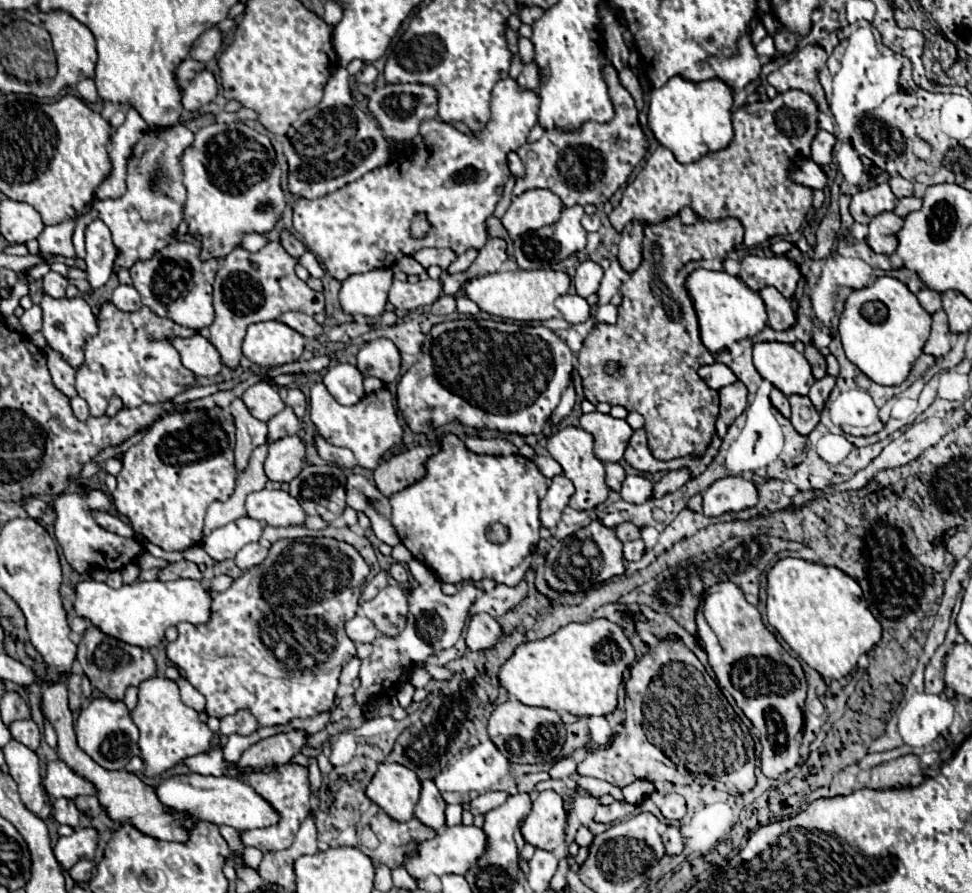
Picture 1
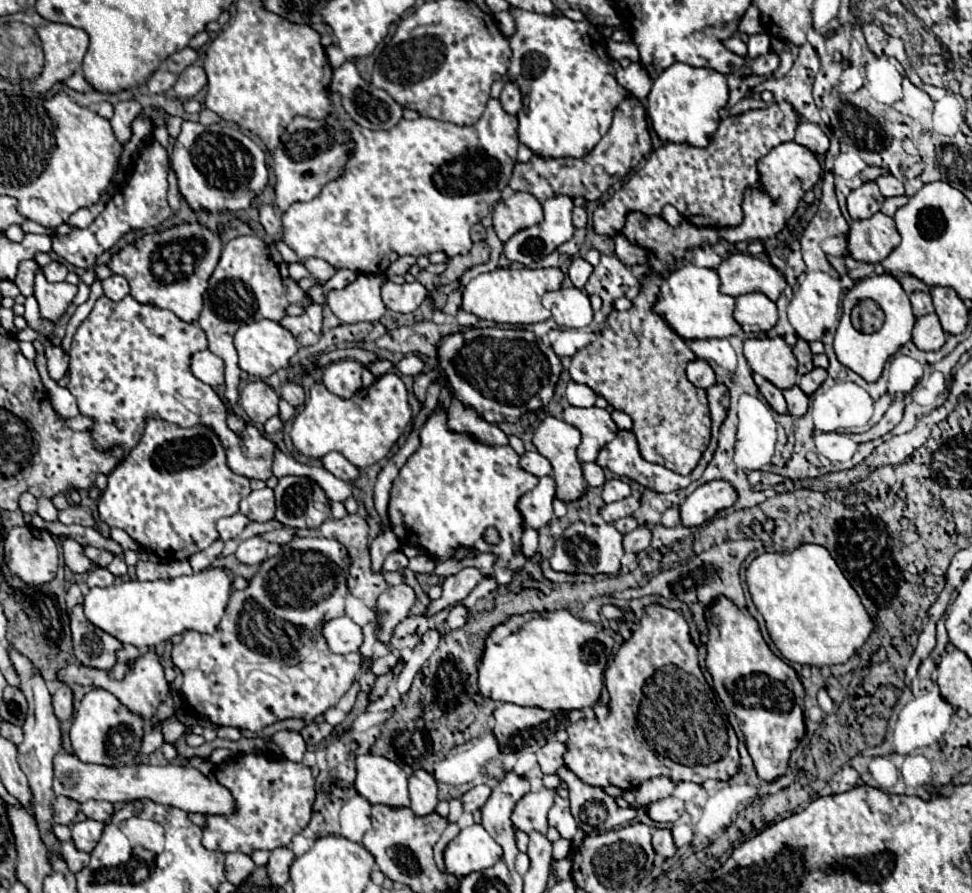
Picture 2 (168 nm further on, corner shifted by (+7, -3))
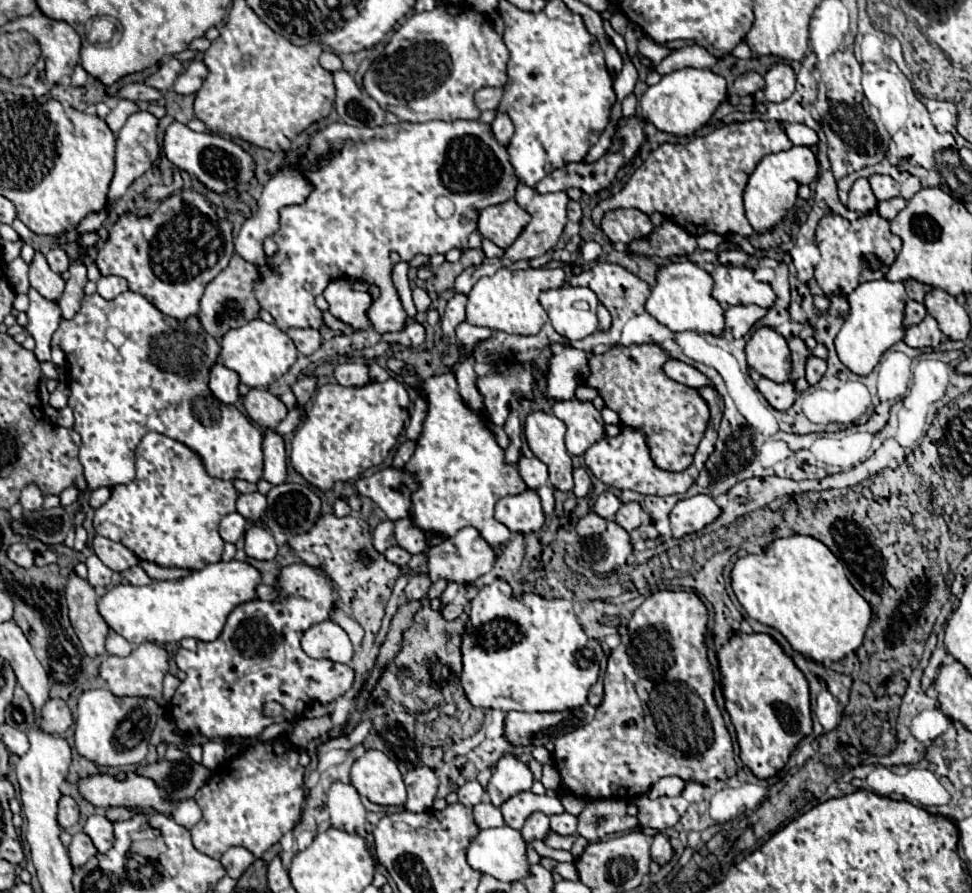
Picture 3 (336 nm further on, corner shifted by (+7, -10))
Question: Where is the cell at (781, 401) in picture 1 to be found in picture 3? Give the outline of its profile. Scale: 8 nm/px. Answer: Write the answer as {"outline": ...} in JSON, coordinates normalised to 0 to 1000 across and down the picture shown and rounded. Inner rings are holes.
{"outline":[[[783,422],[779,427],[779,436],[791,449],[791,454],[801,458],[801,460],[810,460],[820,447],[820,438],[818,438],[818,431],[814,427],[797,429],[797,427],[789,424],[789,422]]]}

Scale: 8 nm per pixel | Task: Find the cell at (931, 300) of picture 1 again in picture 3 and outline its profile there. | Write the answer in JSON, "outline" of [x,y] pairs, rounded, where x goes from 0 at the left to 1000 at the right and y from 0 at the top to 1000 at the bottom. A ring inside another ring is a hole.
{"outline":[[[933,337],[931,355],[929,355],[929,366],[931,366],[931,368],[935,368],[935,366],[939,366],[939,364],[948,362],[952,353],[954,353],[952,342],[948,342],[948,339],[943,339],[943,337]]]}

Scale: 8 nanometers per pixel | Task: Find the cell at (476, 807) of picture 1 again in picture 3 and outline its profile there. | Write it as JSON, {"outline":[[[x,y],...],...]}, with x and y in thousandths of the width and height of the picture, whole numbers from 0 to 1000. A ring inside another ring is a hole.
{"outline":[[[480,875],[478,879],[474,879],[470,884],[472,890],[472,899],[480,901],[480,904],[489,904],[489,899],[493,899],[497,895],[497,881],[493,879],[493,875]]]}

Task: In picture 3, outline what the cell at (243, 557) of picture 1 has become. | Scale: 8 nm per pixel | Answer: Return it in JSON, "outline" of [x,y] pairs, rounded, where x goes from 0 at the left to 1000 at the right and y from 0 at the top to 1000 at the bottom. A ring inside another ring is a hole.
{"outline":[[[260,588],[252,595],[252,619],[260,626],[275,628],[285,622],[285,608],[275,592]]]}

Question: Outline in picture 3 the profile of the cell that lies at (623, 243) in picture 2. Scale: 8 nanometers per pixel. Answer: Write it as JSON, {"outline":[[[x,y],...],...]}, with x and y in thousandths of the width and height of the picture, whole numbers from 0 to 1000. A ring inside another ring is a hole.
{"outline":[[[684,245],[678,254],[674,254],[670,263],[647,272],[647,281],[678,286],[678,288],[711,286],[715,279],[717,279],[717,268],[688,245]]]}

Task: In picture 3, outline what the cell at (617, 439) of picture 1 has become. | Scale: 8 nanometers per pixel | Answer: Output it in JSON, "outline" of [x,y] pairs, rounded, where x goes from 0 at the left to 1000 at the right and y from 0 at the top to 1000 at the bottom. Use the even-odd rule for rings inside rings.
{"outline":[[[571,449],[569,462],[581,474],[581,498],[587,510],[600,510],[604,501],[622,489],[622,471],[608,449]]]}

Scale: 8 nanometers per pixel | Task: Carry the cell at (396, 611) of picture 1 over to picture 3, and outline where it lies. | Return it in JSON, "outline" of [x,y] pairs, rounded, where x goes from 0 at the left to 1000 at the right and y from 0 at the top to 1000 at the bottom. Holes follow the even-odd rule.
{"outline":[[[429,642],[427,646],[421,648],[421,653],[419,653],[419,657],[417,657],[417,664],[419,664],[421,671],[425,673],[425,671],[433,671],[433,669],[439,664],[441,657],[443,657],[441,644],[439,644],[439,642]]]}

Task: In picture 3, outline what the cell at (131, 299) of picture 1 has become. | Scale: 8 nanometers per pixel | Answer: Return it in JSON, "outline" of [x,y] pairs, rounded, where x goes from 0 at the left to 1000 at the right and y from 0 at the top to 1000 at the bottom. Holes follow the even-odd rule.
{"outline":[[[110,308],[100,315],[100,328],[106,335],[118,335],[122,328],[131,326],[131,315],[120,308]]]}

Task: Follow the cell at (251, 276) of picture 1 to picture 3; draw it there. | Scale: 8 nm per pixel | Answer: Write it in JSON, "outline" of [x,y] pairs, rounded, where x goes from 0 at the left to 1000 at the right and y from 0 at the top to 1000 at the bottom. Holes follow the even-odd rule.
{"outline":[[[240,286],[236,297],[211,321],[211,328],[207,333],[207,348],[205,357],[213,373],[221,375],[221,380],[227,380],[236,368],[248,366],[250,362],[256,362],[264,355],[264,348],[269,346],[266,339],[262,339],[260,333],[260,319],[264,312],[264,301],[260,295],[254,295],[252,290],[246,290],[246,286]]]}

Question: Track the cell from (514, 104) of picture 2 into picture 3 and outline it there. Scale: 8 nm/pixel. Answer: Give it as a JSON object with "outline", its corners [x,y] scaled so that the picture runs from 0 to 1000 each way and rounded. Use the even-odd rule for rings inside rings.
{"outline":[[[513,127],[513,129],[509,131],[509,135],[505,138],[505,144],[507,144],[509,156],[511,156],[517,165],[522,165],[522,160],[526,158],[526,153],[528,153],[528,149],[530,149],[526,133],[524,133],[522,129],[517,129],[517,127]]]}

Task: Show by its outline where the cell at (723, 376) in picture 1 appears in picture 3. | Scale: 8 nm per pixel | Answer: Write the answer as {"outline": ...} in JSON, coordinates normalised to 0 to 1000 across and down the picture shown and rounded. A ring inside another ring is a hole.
{"outline":[[[688,400],[688,402],[684,404],[682,415],[684,415],[684,420],[690,422],[692,427],[703,429],[703,431],[713,433],[713,436],[723,433],[723,431],[729,431],[729,424],[727,424],[721,415],[717,415],[713,409],[703,406],[703,404],[699,404],[699,402],[692,402],[692,400]]]}

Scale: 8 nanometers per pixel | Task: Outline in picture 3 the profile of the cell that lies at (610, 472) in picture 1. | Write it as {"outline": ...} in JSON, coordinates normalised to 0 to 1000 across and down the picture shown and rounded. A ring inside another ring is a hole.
{"outline":[[[592,525],[592,527],[590,527],[590,536],[592,536],[590,552],[592,552],[594,557],[602,557],[602,554],[606,552],[606,548],[608,548],[608,536],[606,536],[604,527],[602,527],[602,525]]]}

